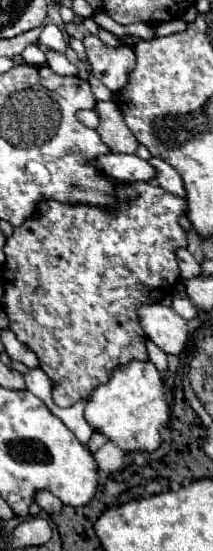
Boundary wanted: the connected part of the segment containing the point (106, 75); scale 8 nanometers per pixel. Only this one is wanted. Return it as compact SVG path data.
M84 38L86 54L90 60L90 72L100 72L100 82L118 92L126 86L128 76L136 64L136 56L130 48L110 48L100 38Z

